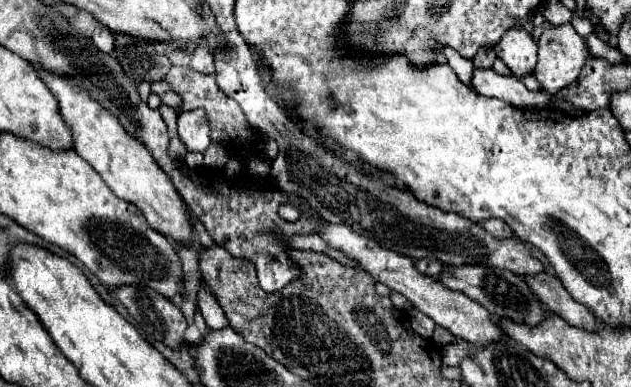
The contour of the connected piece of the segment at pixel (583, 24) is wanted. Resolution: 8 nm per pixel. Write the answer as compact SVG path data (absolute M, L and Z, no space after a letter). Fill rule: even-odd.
M575 17L571 23L573 23L575 31L577 31L577 33L581 33L583 37L589 37L589 35L593 35L593 33L595 33L595 31L593 31L593 23L591 23L589 19L581 19L581 17Z

